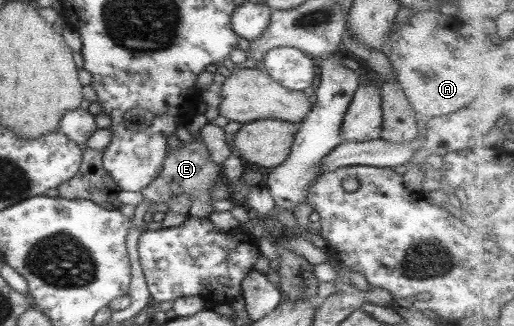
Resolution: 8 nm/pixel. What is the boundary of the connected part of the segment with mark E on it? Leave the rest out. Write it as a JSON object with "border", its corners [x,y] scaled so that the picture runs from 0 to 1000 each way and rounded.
{"border":[[[375,426],[370,436],[352,436],[350,451],[325,448],[321,491],[313,497],[313,528],[272,583],[272,592],[282,613],[294,613],[298,626],[309,620],[325,626],[325,617],[340,598],[364,598],[372,610],[366,656],[383,669],[403,666],[414,650],[416,617],[407,598],[407,583],[418,555],[424,546],[430,552],[434,540],[430,503],[407,491],[407,460],[399,442]]]}

